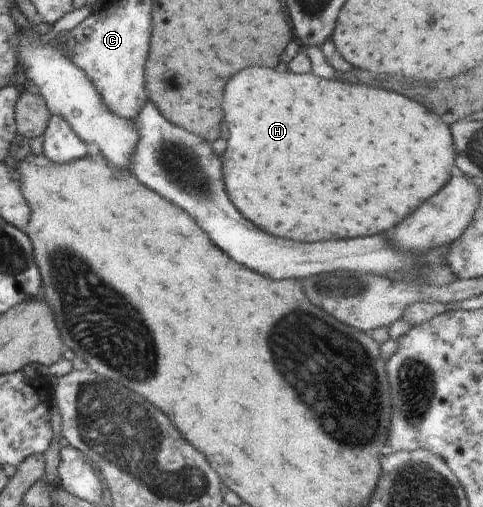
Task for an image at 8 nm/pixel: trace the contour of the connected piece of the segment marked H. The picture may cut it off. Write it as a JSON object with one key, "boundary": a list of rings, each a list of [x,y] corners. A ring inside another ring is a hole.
{"boundary":[[[246,68],[242,72],[238,72],[236,76],[230,78],[230,82],[224,88],[224,124],[230,130],[230,138],[232,138],[232,152],[234,154],[224,154],[222,156],[222,180],[225,190],[230,196],[230,202],[238,208],[238,212],[242,212],[244,218],[248,218],[254,226],[262,228],[268,234],[274,236],[284,236],[284,238],[292,238],[292,240],[302,240],[302,242],[314,242],[314,240],[330,240],[330,236],[334,238],[360,238],[360,236],[372,236],[378,232],[388,232],[392,226],[396,226],[398,222],[402,222],[410,212],[414,212],[422,202],[426,202],[432,194],[436,194],[453,178],[456,172],[456,148],[453,138],[450,136],[450,128],[440,120],[438,114],[426,110],[420,102],[410,100],[406,96],[394,94],[394,92],[386,92],[386,90],[378,90],[378,88],[370,88],[370,86],[362,86],[362,84],[346,84],[346,82],[338,82],[338,80],[324,80],[318,78],[314,74],[292,74],[292,72],[276,72],[276,70],[266,70],[266,68]],[[248,134],[254,134],[254,152],[252,152],[252,144],[248,148]],[[380,174],[384,178],[390,178],[390,182],[386,182],[386,188],[382,184],[378,184]]]}

